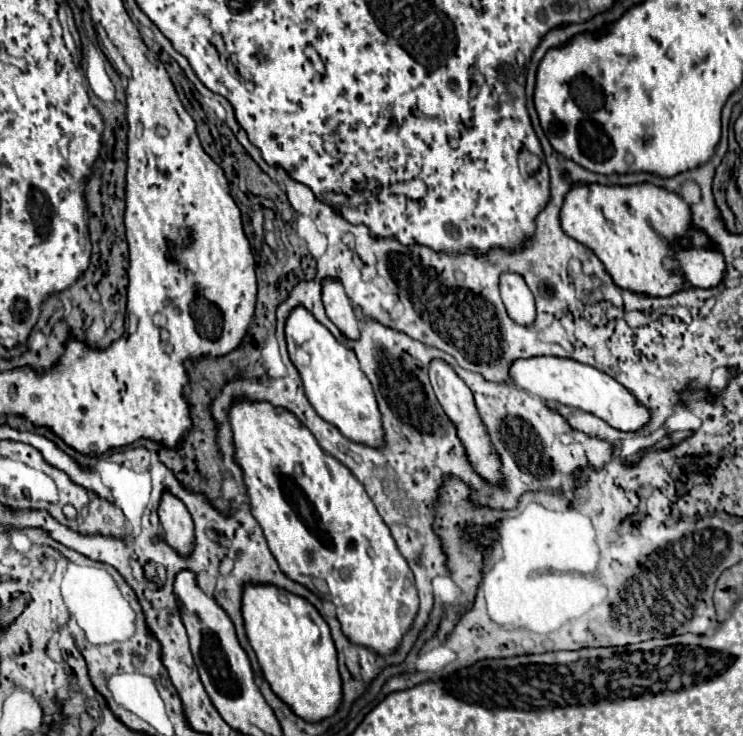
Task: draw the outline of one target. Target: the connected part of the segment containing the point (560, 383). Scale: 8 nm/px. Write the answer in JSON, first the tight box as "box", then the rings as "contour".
{"box":[511,356,649,432],"contour":[[[539,356],[531,360],[517,360],[511,366],[511,382],[531,396],[543,398],[547,402],[581,408],[583,412],[601,418],[611,428],[617,428],[621,432],[637,432],[649,424],[649,410],[639,404],[639,400],[625,386],[621,386],[617,380],[601,370],[569,358]]]}

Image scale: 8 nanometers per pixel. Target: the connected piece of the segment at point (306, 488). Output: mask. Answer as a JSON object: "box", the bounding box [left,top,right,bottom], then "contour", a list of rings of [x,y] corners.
{"box":[229,402,419,656],"contour":[[[239,402],[239,404],[235,404],[231,408],[229,418],[231,418],[231,428],[233,428],[233,440],[235,440],[235,458],[237,458],[239,466],[243,468],[243,474],[245,474],[245,484],[247,484],[247,492],[249,492],[249,500],[251,500],[251,512],[253,512],[255,520],[259,522],[259,526],[263,528],[267,544],[269,544],[271,552],[275,554],[275,558],[277,558],[279,568],[283,570],[283,574],[289,580],[293,580],[293,582],[303,584],[305,588],[309,588],[315,596],[331,600],[335,604],[335,608],[337,608],[337,620],[341,622],[341,630],[343,630],[343,634],[347,634],[347,638],[351,642],[355,642],[357,646],[373,650],[377,656],[387,656],[393,650],[397,650],[399,644],[401,644],[401,638],[413,626],[413,620],[415,620],[417,610],[419,610],[419,596],[417,596],[417,588],[415,588],[415,582],[413,582],[413,572],[407,566],[407,562],[401,556],[401,552],[397,550],[397,544],[395,544],[389,528],[381,520],[381,516],[375,510],[375,506],[373,506],[371,498],[367,496],[365,488],[357,482],[357,478],[339,460],[335,460],[331,454],[327,454],[327,452],[323,452],[319,448],[315,436],[305,426],[301,426],[301,422],[291,412],[281,410],[281,408],[273,408],[267,402],[263,402],[263,404]]]}

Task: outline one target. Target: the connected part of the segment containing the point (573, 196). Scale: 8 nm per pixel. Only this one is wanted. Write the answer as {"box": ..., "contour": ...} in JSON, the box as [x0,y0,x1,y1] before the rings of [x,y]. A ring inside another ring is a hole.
{"box":[561,184,725,298],"contour":[[[575,184],[565,196],[565,204],[561,208],[561,226],[567,236],[587,246],[605,266],[607,274],[613,278],[613,284],[631,290],[635,294],[647,294],[651,298],[667,298],[675,292],[689,288],[717,288],[725,278],[725,258],[723,252],[711,244],[711,238],[691,220],[689,204],[679,196],[671,194],[665,188],[657,188],[653,184],[637,184],[637,186],[599,186],[599,184]],[[687,238],[689,244],[681,246],[679,240]],[[663,258],[673,258],[675,268],[667,270],[663,266]]]}

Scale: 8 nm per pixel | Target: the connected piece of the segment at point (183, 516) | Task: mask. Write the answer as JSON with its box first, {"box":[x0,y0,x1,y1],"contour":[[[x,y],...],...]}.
{"box":[159,492,195,558],"contour":[[[165,492],[159,504],[159,520],[165,530],[165,542],[177,554],[189,558],[195,544],[195,536],[193,536],[193,520],[185,504]]]}

